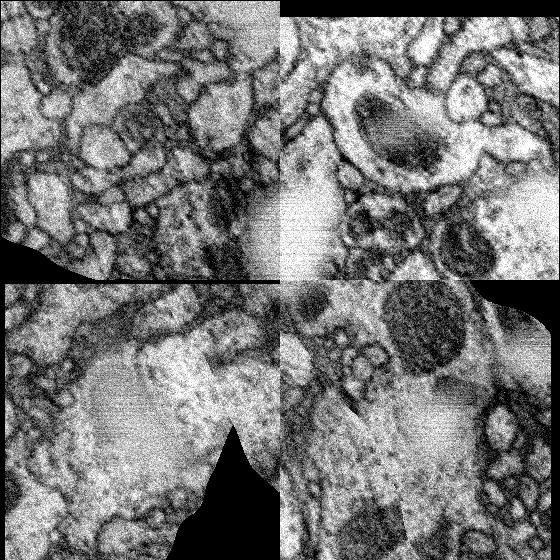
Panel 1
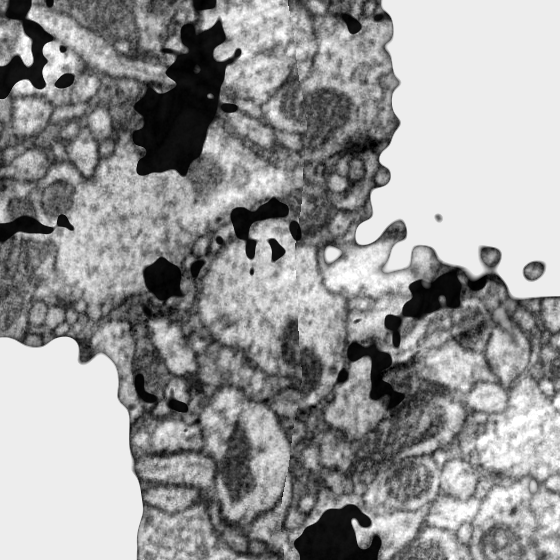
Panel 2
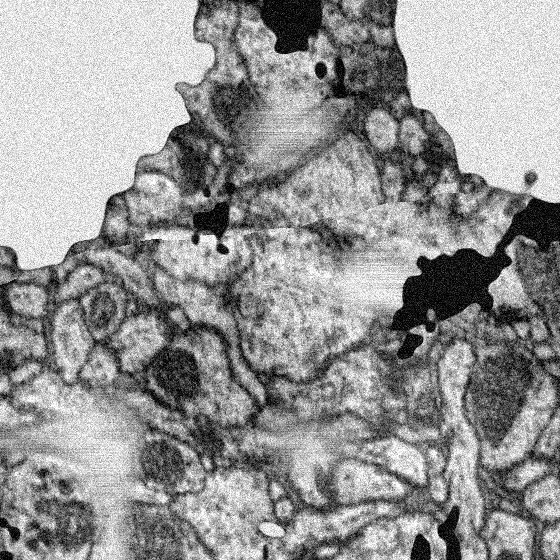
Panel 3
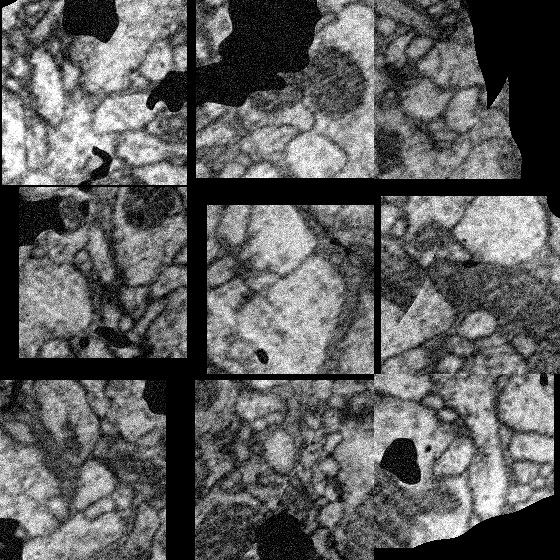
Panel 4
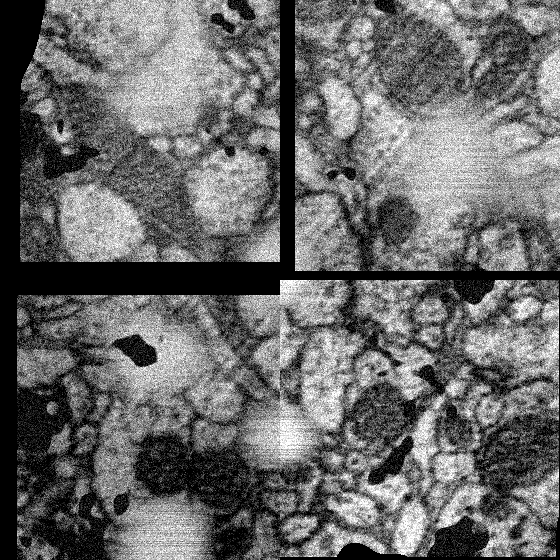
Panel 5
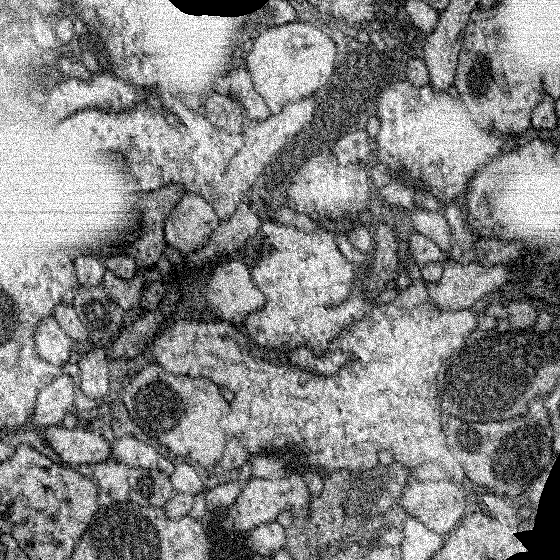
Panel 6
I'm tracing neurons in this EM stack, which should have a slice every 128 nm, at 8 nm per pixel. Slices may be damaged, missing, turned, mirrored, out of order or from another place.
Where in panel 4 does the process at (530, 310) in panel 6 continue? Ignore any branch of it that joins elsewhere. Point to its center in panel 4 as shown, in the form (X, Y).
(330, 516)

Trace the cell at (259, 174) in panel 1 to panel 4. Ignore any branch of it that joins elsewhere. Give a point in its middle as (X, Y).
(266, 140)

